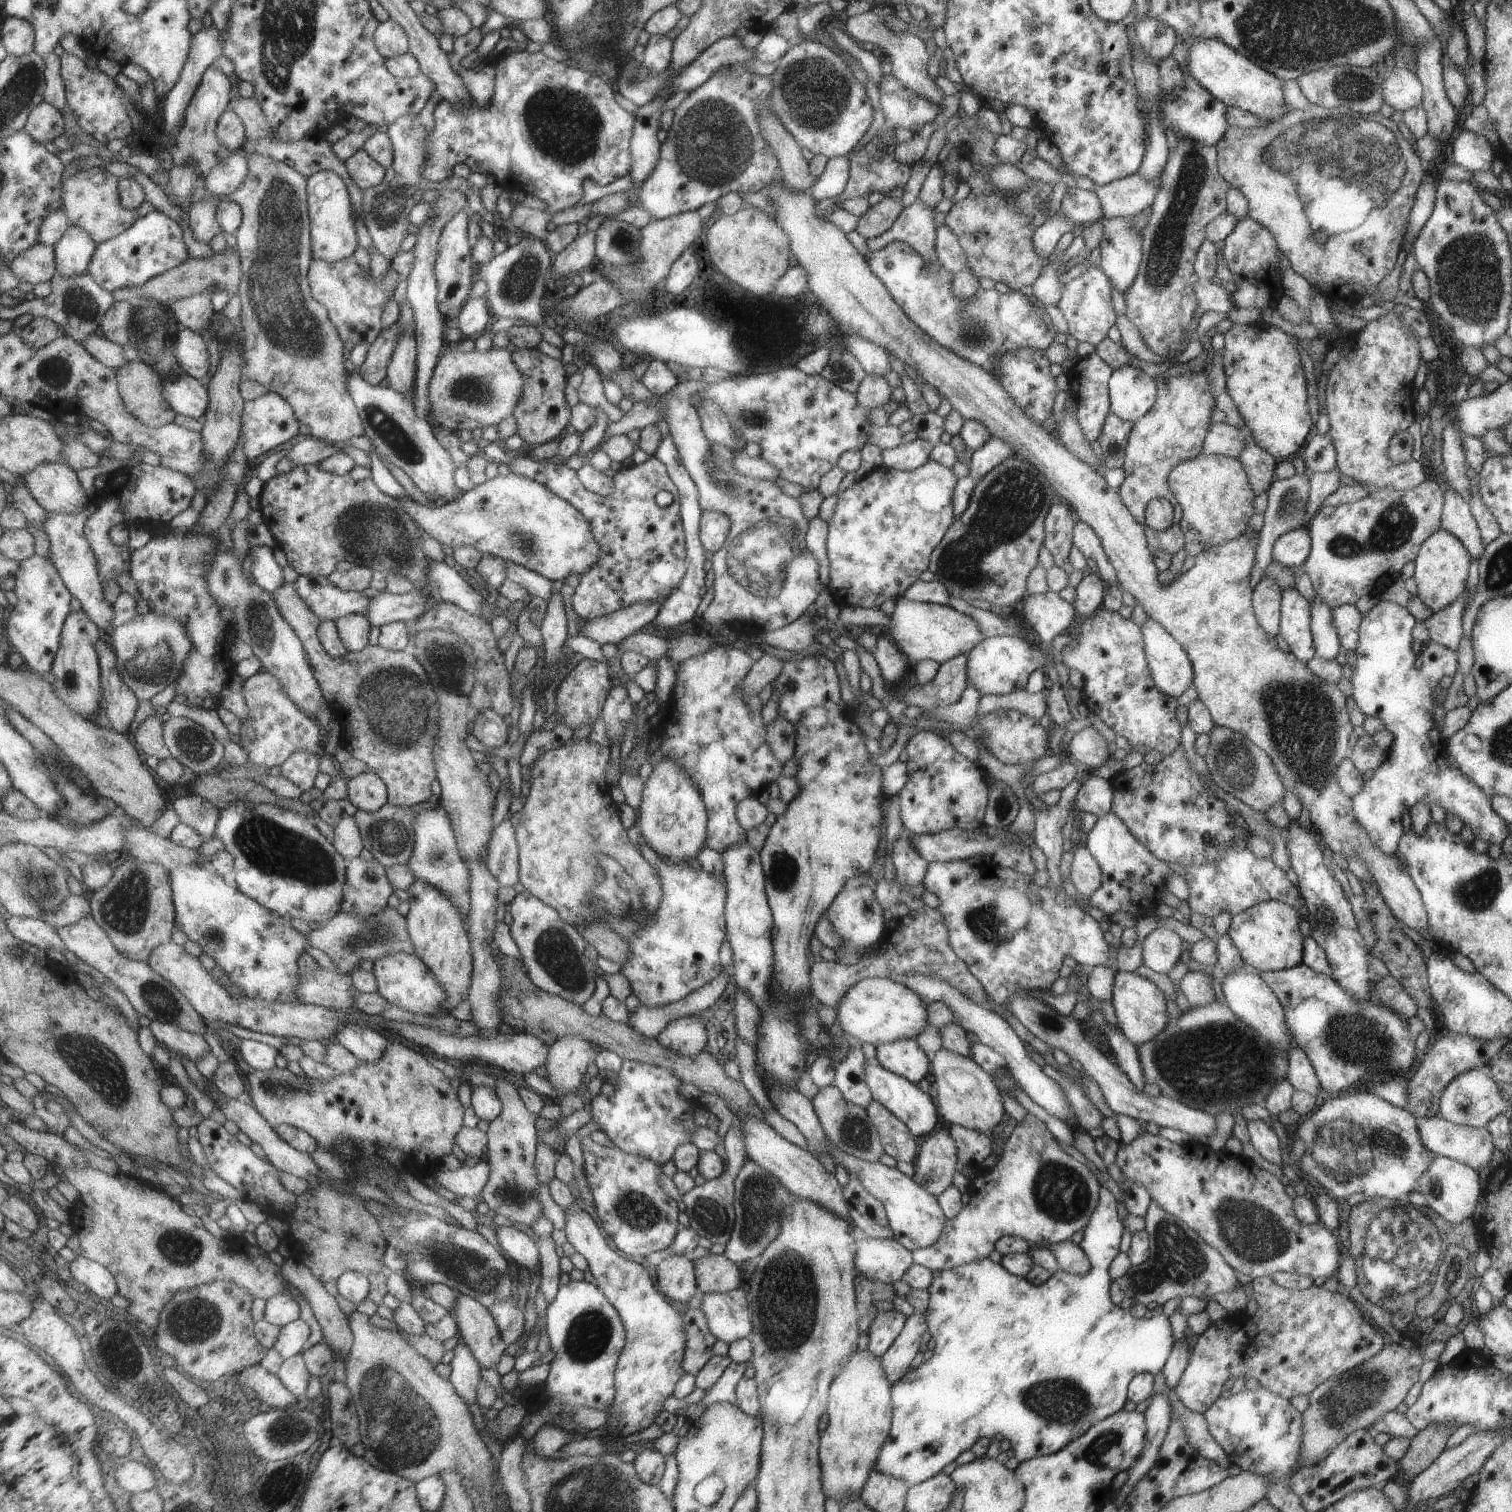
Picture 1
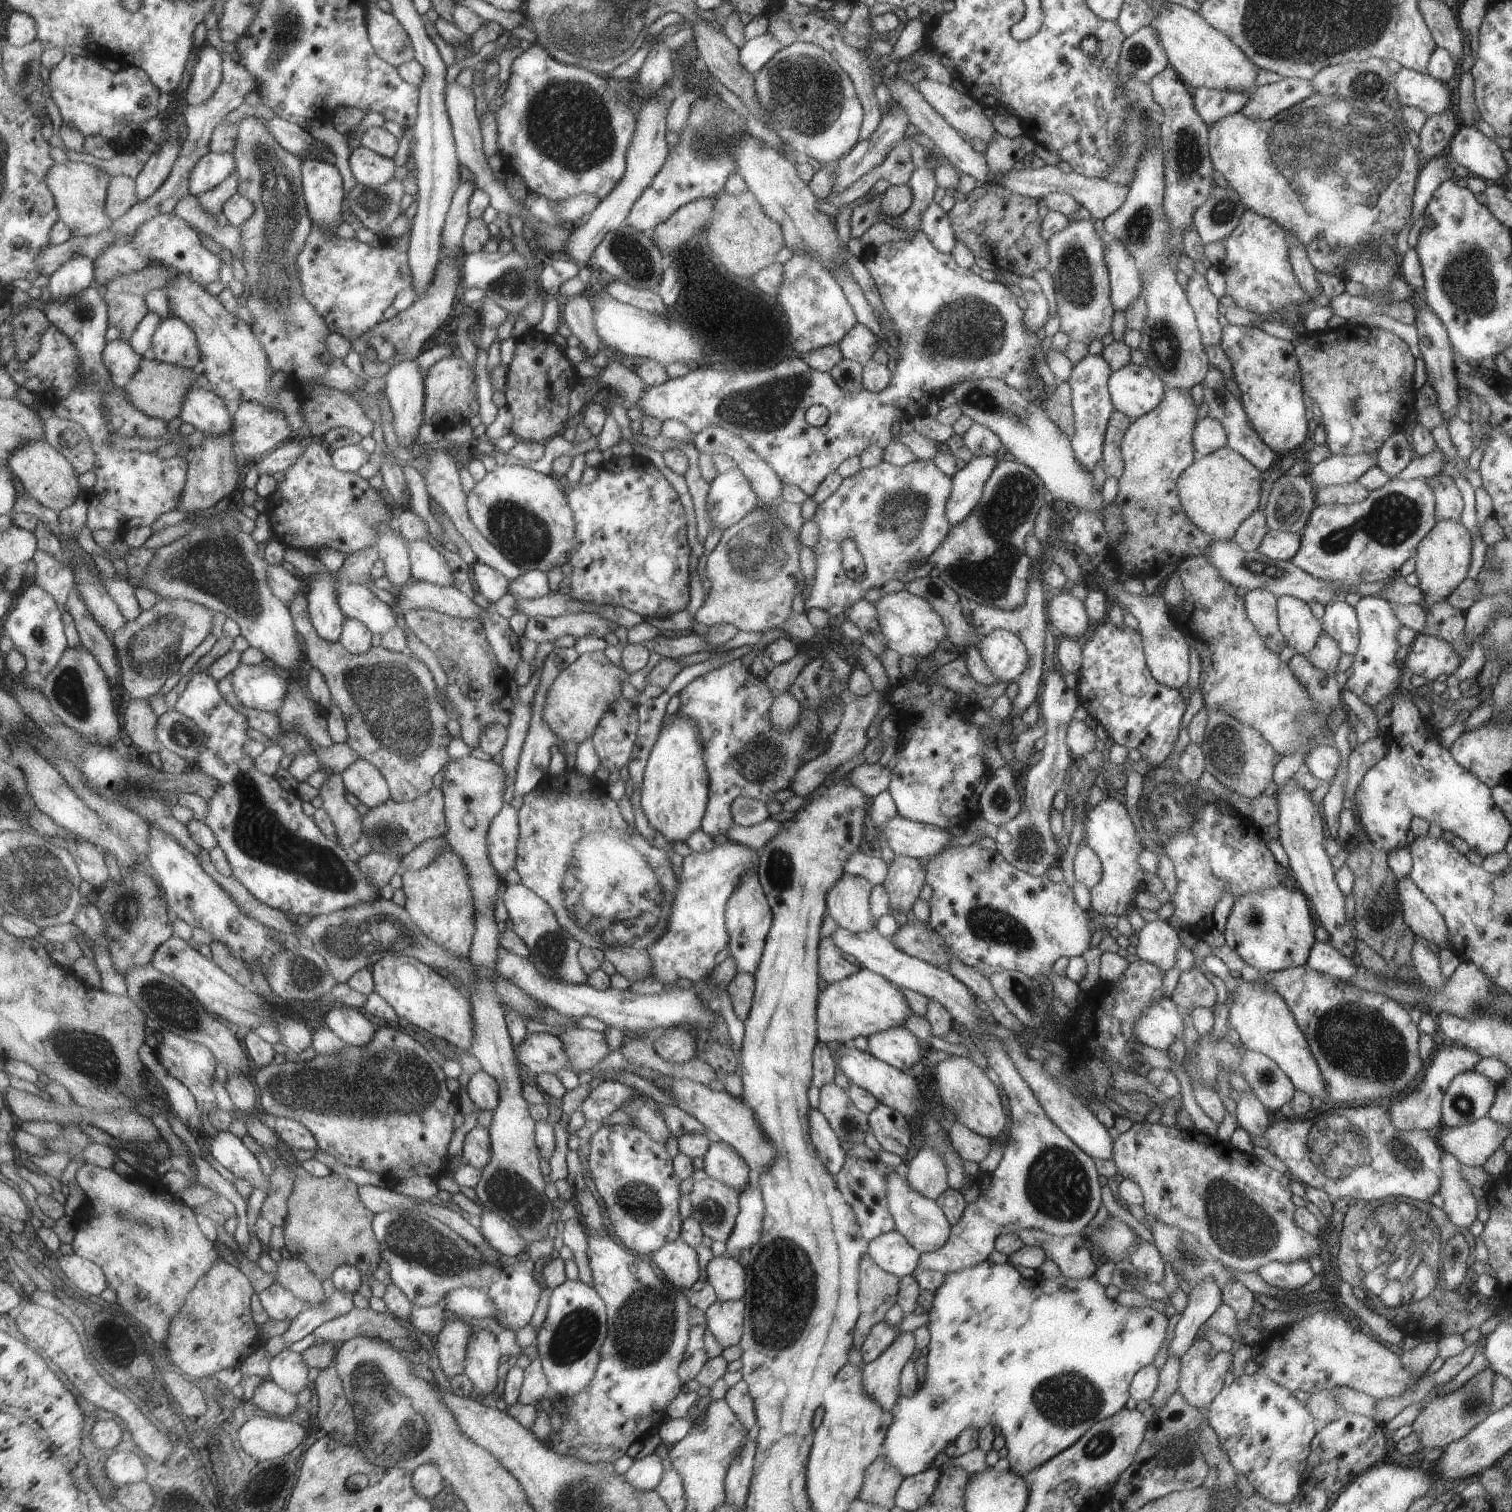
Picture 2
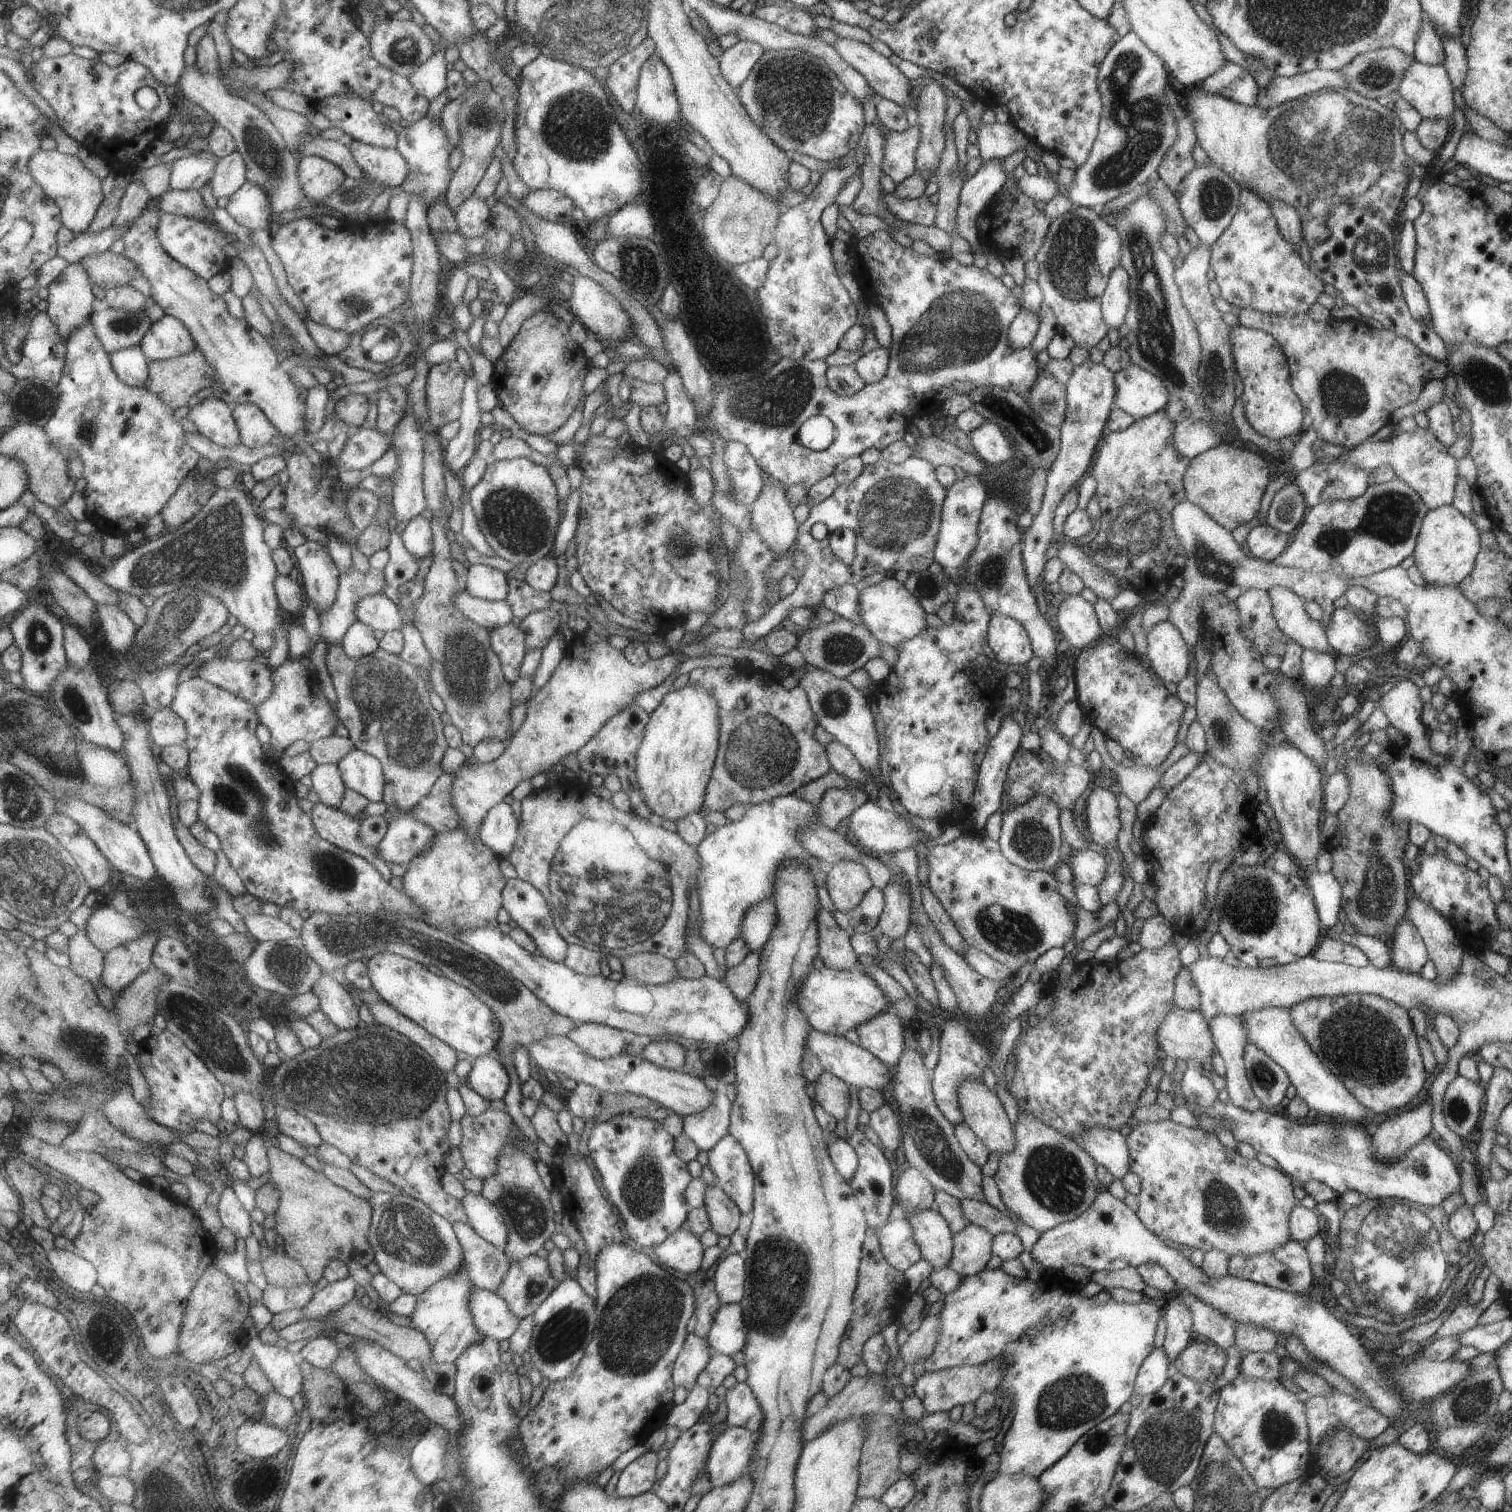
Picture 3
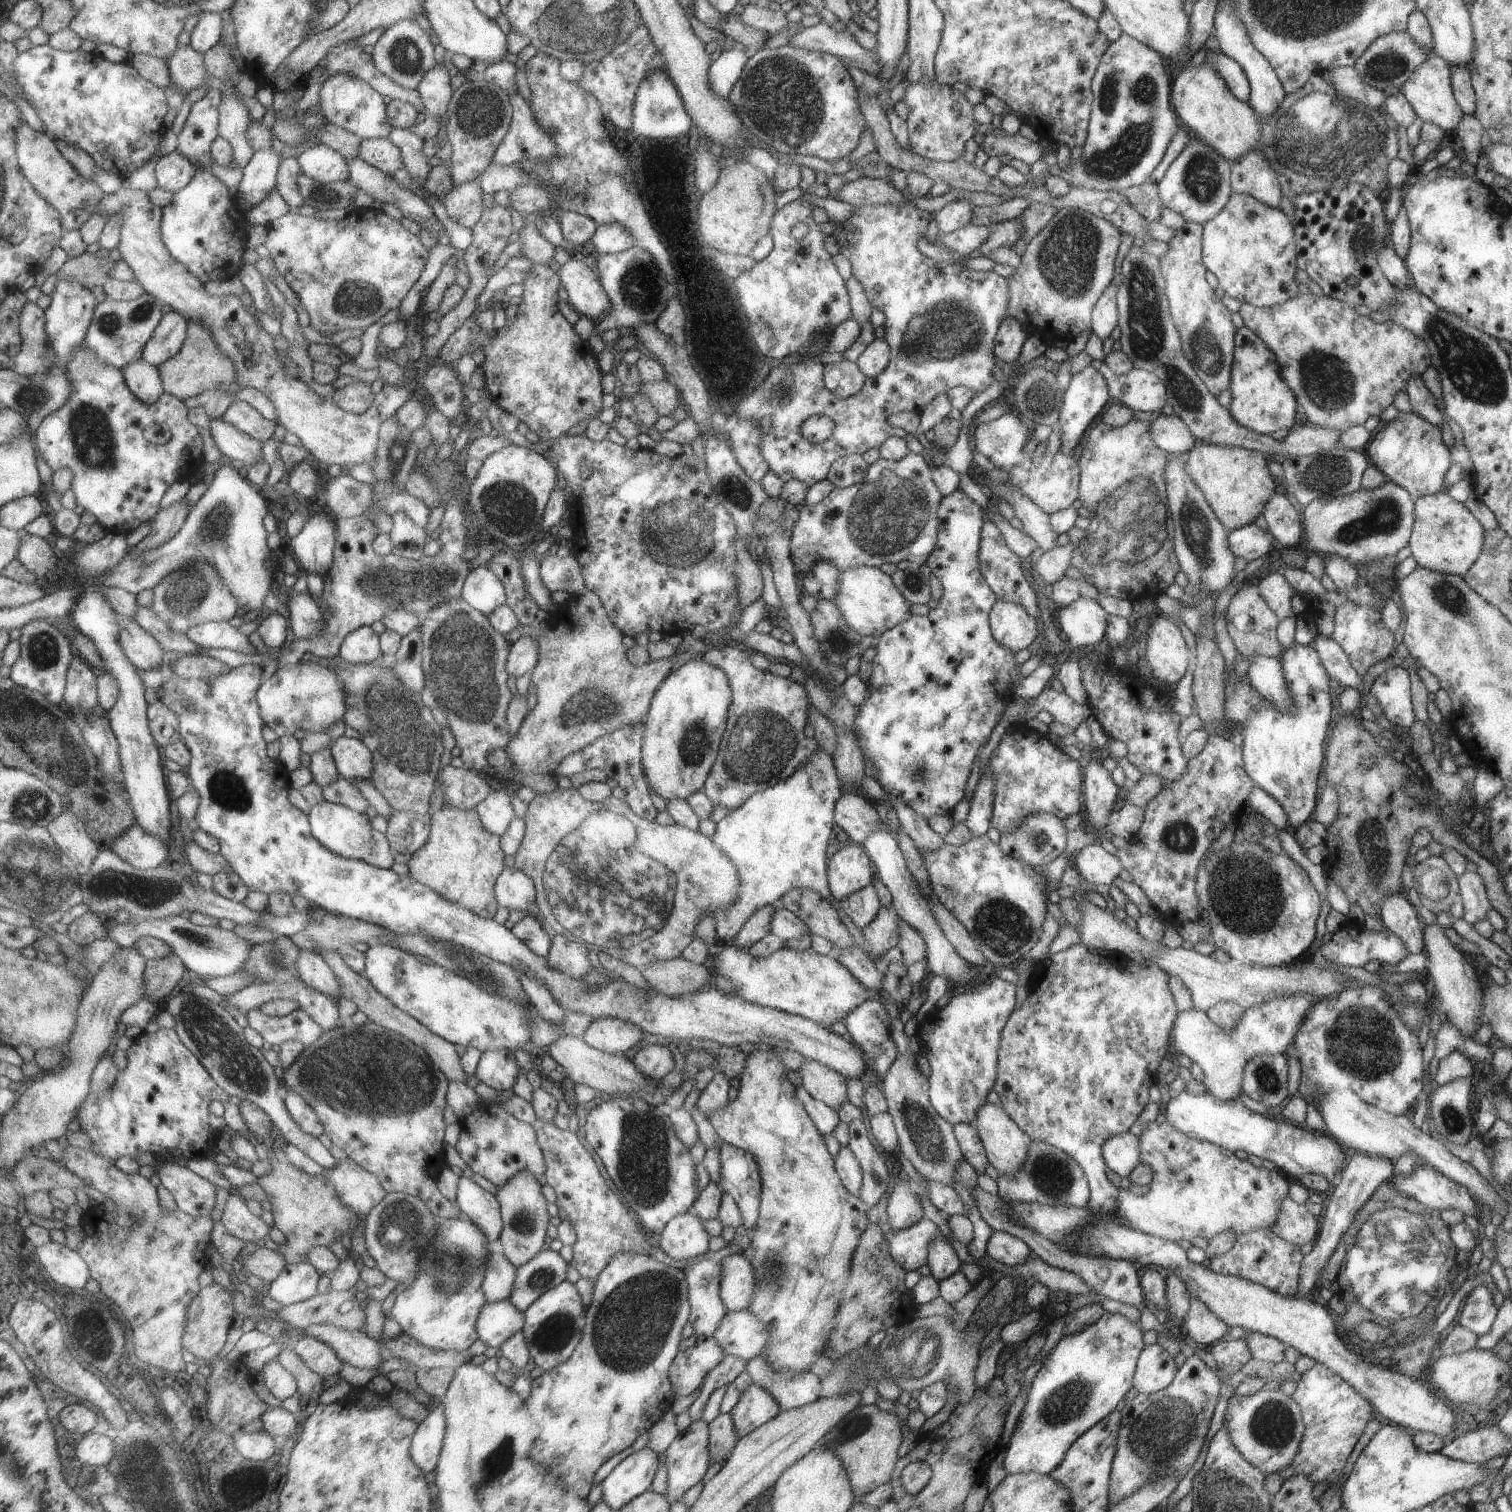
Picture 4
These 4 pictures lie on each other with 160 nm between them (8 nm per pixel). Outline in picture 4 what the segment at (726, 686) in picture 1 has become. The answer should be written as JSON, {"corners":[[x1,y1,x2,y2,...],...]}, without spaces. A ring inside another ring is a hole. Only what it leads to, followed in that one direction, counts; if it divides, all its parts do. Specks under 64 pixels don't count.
{"corners":[[722,643,701,656,709,666,717,666,731,688,725,732,702,792,712,805,728,810,739,808,751,794,789,778,817,750,813,738,803,734,807,724,808,699,802,684,757,670,749,662,748,651,738,644]]}

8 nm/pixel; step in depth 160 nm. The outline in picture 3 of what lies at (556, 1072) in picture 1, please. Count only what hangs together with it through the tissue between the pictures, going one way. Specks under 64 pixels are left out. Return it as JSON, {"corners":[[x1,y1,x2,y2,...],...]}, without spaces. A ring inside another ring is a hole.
{"corners":[[579,1023,566,1036,583,1048,585,1054,591,1054,591,1058,619,1055,629,1038,624,1031,598,1023]]}

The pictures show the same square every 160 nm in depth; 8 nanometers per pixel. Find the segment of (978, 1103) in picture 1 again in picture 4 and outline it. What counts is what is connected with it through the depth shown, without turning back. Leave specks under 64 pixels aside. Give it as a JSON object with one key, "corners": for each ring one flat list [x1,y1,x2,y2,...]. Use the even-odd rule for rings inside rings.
{"corners":[[983,1104,974,1116,973,1126,988,1164,998,1175,1015,1174,1025,1164,1029,1140,1000,1105]]}

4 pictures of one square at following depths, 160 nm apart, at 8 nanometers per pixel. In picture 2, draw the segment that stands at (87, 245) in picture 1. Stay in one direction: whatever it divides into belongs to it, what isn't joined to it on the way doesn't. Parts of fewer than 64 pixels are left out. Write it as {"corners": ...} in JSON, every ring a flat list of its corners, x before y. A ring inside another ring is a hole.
{"corners":[[75,256,65,262,53,275,50,276,49,291,52,298,67,298,75,296,96,282,96,264,87,256]]}

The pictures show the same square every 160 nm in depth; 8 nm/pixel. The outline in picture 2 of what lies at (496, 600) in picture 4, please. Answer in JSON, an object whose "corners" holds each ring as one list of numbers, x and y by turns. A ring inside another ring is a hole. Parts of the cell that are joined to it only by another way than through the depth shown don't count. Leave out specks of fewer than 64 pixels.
{"corners":[[481,561,473,565,473,569,478,592,492,605,509,592,511,580,506,578,499,570]]}

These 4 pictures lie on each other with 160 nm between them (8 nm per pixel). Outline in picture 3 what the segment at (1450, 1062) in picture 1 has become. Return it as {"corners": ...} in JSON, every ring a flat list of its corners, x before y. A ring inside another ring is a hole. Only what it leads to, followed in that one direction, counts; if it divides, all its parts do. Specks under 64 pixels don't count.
{"corners":[[1427,1098,1414,1107,1386,1116,1373,1135,1369,1136,1373,1156,1377,1160,1397,1162,1405,1150,1428,1137,1432,1129,1433,1104]]}

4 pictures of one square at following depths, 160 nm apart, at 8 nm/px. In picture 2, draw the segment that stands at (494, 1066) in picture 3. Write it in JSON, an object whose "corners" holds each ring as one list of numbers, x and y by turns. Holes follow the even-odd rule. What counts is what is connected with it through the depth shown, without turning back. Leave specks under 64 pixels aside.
{"corners":[[485,1070,470,1076,469,1081,464,1083,468,1095,474,1104,482,1110,494,1112,501,1104,499,1082]]}

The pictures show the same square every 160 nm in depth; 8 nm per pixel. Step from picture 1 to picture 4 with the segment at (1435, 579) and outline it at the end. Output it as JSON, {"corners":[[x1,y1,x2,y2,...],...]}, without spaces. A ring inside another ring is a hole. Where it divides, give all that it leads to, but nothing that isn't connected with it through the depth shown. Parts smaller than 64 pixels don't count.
{"corners":[[1445,491,1435,492,1413,499,1413,527,1409,536,1408,546,1415,563,1427,570,1435,570,1442,574,1463,577,1469,566,1475,562,1482,552,1484,530,1481,524,1463,504,1451,499]]}

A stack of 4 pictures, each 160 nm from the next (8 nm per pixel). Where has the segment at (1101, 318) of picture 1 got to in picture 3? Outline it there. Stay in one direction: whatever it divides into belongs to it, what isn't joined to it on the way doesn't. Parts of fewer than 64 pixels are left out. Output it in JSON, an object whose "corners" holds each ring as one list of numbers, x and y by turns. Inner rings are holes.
{"corners":[[1072,205,1050,222,1043,243,1035,252,1034,261,1039,265,1035,282,1043,295,1042,302,1053,312,1061,332,1088,352,1108,331,1101,320,1100,301,1113,268,1119,265,1119,256,1117,230,1101,219,1096,209,1078,205]]}

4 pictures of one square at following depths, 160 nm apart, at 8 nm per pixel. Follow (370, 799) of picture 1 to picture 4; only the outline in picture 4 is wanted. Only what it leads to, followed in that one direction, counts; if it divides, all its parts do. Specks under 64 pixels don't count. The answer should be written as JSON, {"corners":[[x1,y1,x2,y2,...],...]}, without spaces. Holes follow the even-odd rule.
{"corners":[[341,736,331,744,339,773,346,780,372,780,375,762,371,750,359,738]]}

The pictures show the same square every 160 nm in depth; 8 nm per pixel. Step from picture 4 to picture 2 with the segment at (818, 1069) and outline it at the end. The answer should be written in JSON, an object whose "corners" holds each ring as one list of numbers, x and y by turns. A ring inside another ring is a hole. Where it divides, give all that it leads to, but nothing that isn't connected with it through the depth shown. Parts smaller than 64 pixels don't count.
{"corners":[[835,1083,819,1089,819,1112,841,1142,864,1144,863,1136,870,1132,867,1115,859,1112,847,1092]]}

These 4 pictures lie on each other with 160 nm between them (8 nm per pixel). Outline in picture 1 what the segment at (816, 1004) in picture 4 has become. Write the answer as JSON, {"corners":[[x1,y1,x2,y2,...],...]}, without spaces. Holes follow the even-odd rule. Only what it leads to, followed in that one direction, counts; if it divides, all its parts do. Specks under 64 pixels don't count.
{"corners":[[889,977,866,978,857,982,839,999,835,1008,841,1030,862,1043,890,1043,913,1039,928,1025,926,1000,909,987]]}

